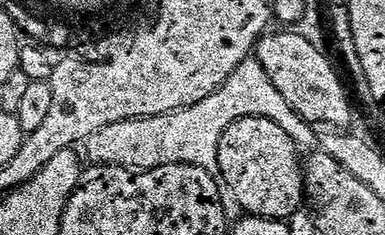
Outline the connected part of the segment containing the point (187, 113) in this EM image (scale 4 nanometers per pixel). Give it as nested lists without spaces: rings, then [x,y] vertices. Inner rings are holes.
[[[249,59],[231,73],[222,88],[196,103],[194,107],[180,109],[164,116],[130,120],[130,124],[140,125],[140,129],[136,129],[136,137],[128,141],[128,157],[124,157],[124,161],[114,161],[111,165],[139,171],[166,164],[188,164],[217,176],[218,149],[224,131],[234,121],[248,117],[262,117],[278,123],[295,141],[297,147],[305,152],[313,153],[321,148],[322,142],[317,139],[315,128],[290,107],[258,60]],[[144,125],[152,125],[152,129],[156,129],[156,145],[152,145],[152,141],[144,137]],[[140,149],[152,149],[152,153],[160,153],[160,157],[148,157],[148,153],[140,153]]]

